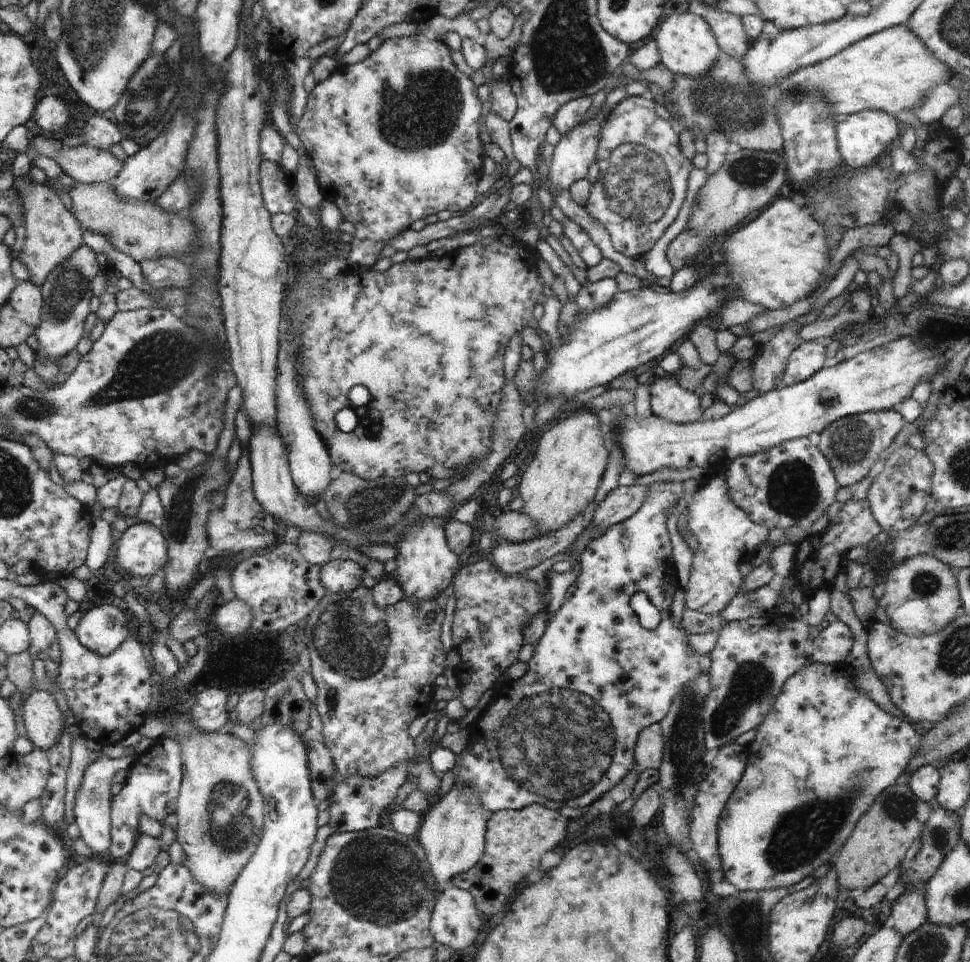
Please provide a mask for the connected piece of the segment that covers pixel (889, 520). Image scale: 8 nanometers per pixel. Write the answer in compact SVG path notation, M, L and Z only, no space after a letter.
M910 446L896 449L884 457L882 470L874 477L867 498L876 522L886 532L909 530L925 511L931 496L931 476L934 465L922 449Z

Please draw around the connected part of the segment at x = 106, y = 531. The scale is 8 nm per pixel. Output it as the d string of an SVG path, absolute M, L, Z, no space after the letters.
M93 519L89 532L89 547L85 565L92 572L102 568L110 556L110 551L114 549L117 537L114 535L113 526L106 520Z

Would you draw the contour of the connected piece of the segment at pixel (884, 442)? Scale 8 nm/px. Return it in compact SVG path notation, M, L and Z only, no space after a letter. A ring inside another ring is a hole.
M894 409L848 415L831 422L821 433L817 447L826 457L840 487L857 486L883 452L898 438L906 421Z

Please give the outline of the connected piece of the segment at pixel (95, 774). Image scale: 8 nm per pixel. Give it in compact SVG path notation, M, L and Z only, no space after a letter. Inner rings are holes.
M123 756L119 759L100 757L88 765L82 776L82 782L76 791L72 807L74 822L78 825L82 840L92 849L93 856L102 858L104 852L109 851L111 837L111 792L112 777L120 769L130 769L136 762L135 756Z

